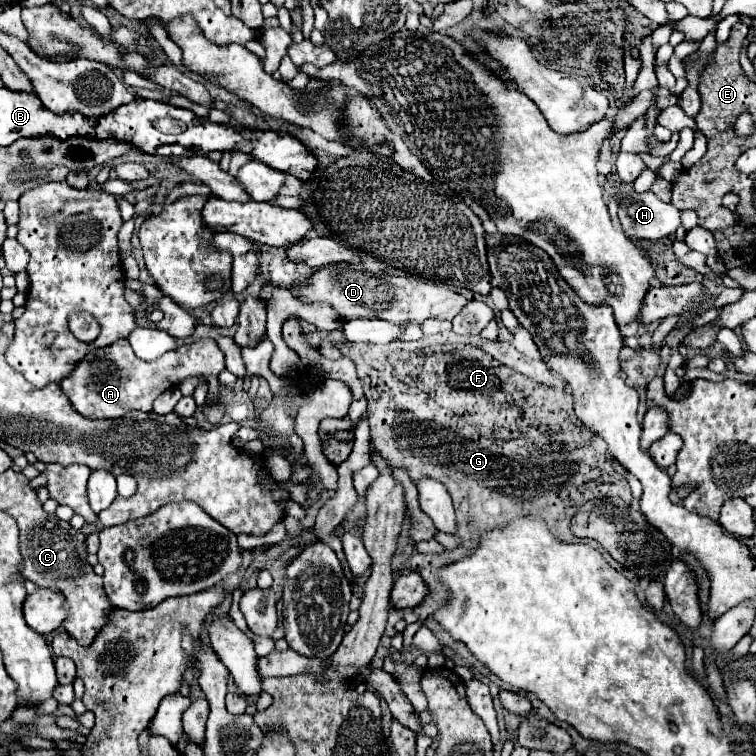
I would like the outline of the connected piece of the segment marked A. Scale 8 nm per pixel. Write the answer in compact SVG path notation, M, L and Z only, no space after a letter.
M200 339L200 341L194 341L190 345L182 345L180 349L162 355L158 361L142 361L134 355L128 341L116 341L108 347L92 349L82 359L82 363L78 363L74 373L62 381L62 391L68 397L72 409L78 411L82 417L86 417L86 419L118 419L128 411L152 411L152 401L158 395L162 395L164 391L176 387L186 377L192 377L192 375L214 375L214 377L218 377L218 373L222 369L224 369L224 353L216 345L214 339Z

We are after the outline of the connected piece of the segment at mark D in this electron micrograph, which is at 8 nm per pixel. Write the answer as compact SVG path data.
M330 265L322 267L320 271L314 273L314 285L304 285L298 289L298 299L304 303L314 303L314 301L326 301L330 303L342 319L384 319L390 323L424 323L426 319L454 319L462 307L468 303L466 297L462 297L456 291L450 291L446 287L438 285L428 285L422 281L412 281L406 277L396 277L396 275L380 275L380 273L370 273L364 269L356 269L354 265Z

